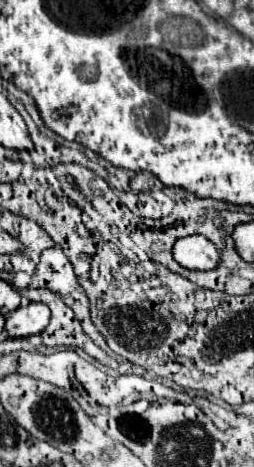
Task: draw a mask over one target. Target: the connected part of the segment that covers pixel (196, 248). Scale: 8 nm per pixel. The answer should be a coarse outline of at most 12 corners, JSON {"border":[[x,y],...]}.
{"border":[[205,236],[173,244],[173,258],[189,270],[213,270],[219,250]]}

